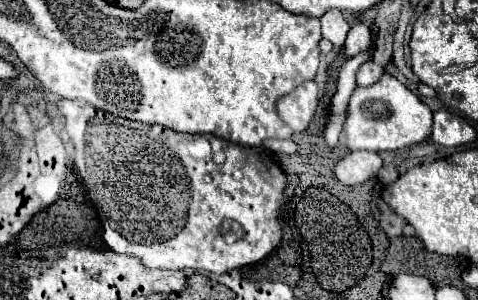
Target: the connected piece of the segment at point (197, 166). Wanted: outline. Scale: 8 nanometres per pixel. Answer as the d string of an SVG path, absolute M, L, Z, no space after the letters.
M142 123L142 129L134 133L134 137L158 137L174 157L178 157L178 165L182 165L182 193L184 193L184 209L186 217L182 221L182 229L174 233L174 237L166 237L166 241L130 241L126 233L118 233L114 225L110 225L110 217L106 217L104 227L104 243L116 251L126 253L142 259L148 267L162 267L162 269L194 269L194 271L208 271L208 273L226 273L230 269L238 269L250 263L256 263L264 259L282 239L282 229L278 223L278 207L282 201L284 191L284 173L278 167L274 155L264 147L242 147L224 139L218 139L214 135L186 135L186 133L158 133L158 129L146 129L146 123Z

